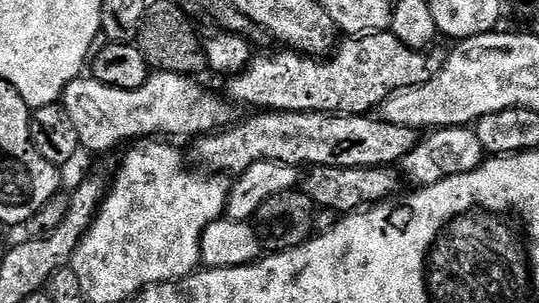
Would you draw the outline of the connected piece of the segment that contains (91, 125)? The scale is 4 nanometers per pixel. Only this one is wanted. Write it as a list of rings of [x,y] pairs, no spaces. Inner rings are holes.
[[[155,72],[138,89],[117,89],[94,80],[93,76],[83,75],[73,81],[62,94],[61,104],[68,111],[72,123],[76,123],[78,140],[83,150],[91,149],[94,153],[106,153],[125,141],[150,139],[153,133],[167,133],[170,137],[190,137],[197,139],[207,133],[219,132],[235,124],[235,106],[229,100],[209,93],[202,85],[197,85],[195,78],[181,73]]]

